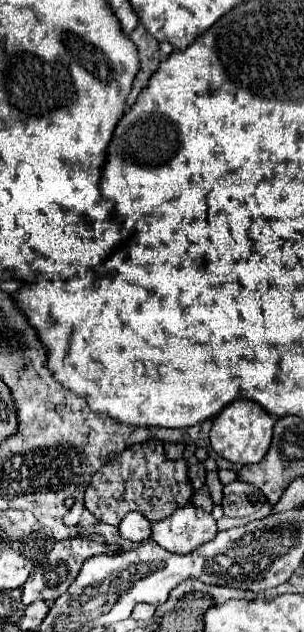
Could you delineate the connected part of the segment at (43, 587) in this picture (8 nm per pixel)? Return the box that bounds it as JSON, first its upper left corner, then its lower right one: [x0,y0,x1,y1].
[22,537,120,605]

